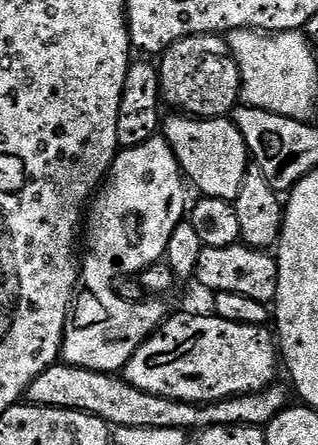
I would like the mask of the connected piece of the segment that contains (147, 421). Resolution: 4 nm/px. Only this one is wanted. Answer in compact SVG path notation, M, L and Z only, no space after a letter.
M58 362L31 381L27 389L27 400L28 403L39 404L43 408L65 408L98 416L114 429L261 428L269 425L287 407L285 392L277 387L270 386L262 392L245 392L242 396L228 396L226 400L216 400L214 404L188 404L186 400L169 400L166 396L147 394L112 372L96 372Z

